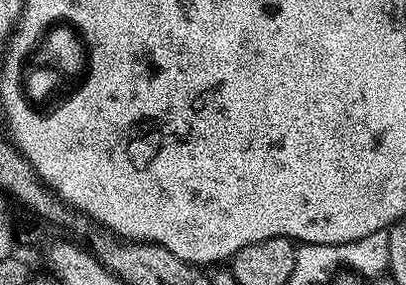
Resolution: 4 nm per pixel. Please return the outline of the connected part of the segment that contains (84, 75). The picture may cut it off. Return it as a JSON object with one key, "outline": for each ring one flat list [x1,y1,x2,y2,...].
{"outline":[[55,16,55,22,43,24,43,32,35,36,35,45,31,48,31,53,25,57,25,63,21,74,25,75,27,70,49,70,57,78,57,97,53,98,53,106,45,108,35,108,29,106,29,101,25,100,23,94,23,104,27,104,27,112,31,116,38,114,41,118,51,120,55,112,63,112,83,88,87,88,87,80,91,80,91,72,95,72,95,52,91,52,91,40,87,40,87,32,79,28,79,24,67,22,67,16]]}

